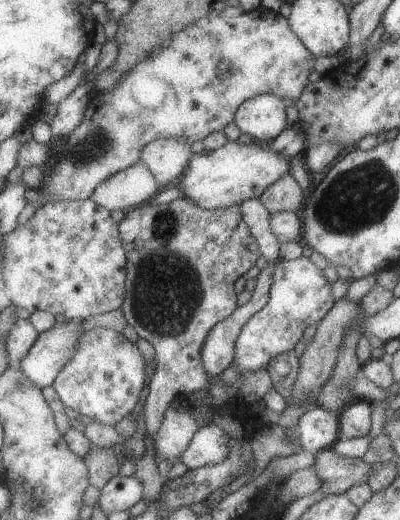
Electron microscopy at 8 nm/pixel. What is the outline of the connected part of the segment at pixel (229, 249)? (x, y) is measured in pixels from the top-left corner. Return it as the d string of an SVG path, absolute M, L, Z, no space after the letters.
M184 197L162 204L145 203L129 209L119 223L119 233L127 256L125 295L120 309L139 338L148 340L157 352L157 369L149 383L143 406L145 432L156 438L165 410L176 396L208 390L209 374L201 359L204 341L216 324L237 309L235 282L256 264L261 252L239 205L208 210Z

